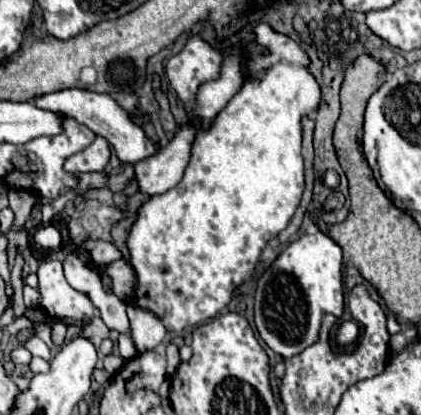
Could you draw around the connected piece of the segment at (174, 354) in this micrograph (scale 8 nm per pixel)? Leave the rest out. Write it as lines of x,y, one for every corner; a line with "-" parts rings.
170,342
168,346
166,346
166,358
168,358
168,376
172,376
172,372
178,368
178,364
180,364
180,354
178,354
178,346
174,344
174,342

